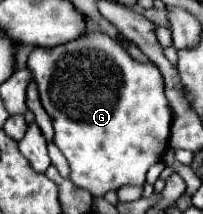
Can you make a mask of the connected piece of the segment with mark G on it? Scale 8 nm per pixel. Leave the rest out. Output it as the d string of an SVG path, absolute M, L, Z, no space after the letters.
M85 17L85 33L75 39L75 41L69 41L65 45L57 45L57 47L35 47L29 55L29 61L27 61L27 67L33 75L33 81L37 83L37 89L39 89L39 97L41 97L41 103L45 107L45 111L49 113L51 121L53 121L53 127L55 127L55 145L61 149L61 153L65 155L65 159L69 161L69 167L71 167L71 181L81 187L81 189L87 189L93 197L103 197L107 191L111 189L119 189L123 185L143 185L145 183L145 173L151 165L159 163L165 155L165 149L167 149L167 143L169 143L169 135L171 135L171 109L169 109L169 103L163 95L163 77L161 77L161 71L157 69L157 65L153 63L137 63L121 45L117 39L111 39L101 27L97 21Z

